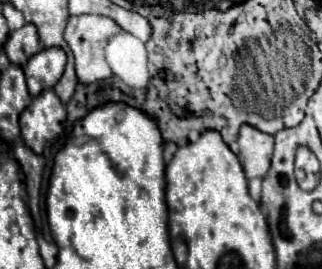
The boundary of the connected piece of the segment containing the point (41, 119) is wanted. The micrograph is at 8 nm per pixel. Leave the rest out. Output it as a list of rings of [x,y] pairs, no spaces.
[[[44,89],[32,103],[20,113],[20,135],[24,145],[34,153],[42,153],[48,141],[58,139],[64,133],[66,109],[52,89]]]

